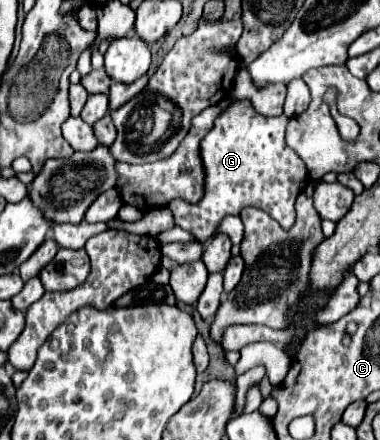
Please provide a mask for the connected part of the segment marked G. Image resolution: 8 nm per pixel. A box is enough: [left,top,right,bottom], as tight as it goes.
[168,101,308,243]

